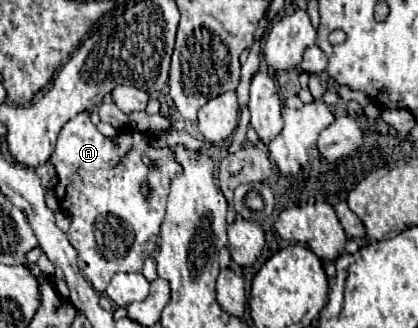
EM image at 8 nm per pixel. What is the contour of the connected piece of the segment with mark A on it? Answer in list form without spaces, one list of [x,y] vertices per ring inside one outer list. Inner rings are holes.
[[[80,112],[64,124],[50,158],[58,174],[56,196],[60,200],[60,208],[72,220],[70,230],[66,232],[68,242],[78,252],[82,276],[98,294],[106,290],[116,272],[140,272],[146,256],[156,250],[168,186],[172,178],[182,172],[182,166],[174,160],[170,146],[154,148],[146,132],[132,128],[124,130],[128,132],[108,138],[96,130],[88,112]],[[146,152],[156,162],[156,168],[142,162]],[[144,186],[150,190],[148,194],[142,192]]]

